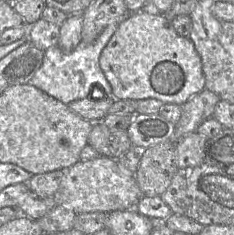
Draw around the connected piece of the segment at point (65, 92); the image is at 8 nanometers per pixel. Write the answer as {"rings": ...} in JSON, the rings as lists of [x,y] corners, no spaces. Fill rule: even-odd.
{"rings":[[[119,23],[106,26],[97,39],[92,43],[82,43],[71,52],[63,51],[58,45],[48,48],[44,52],[43,62],[34,74],[29,84],[39,88],[46,94],[68,105],[72,101],[93,98],[99,95],[101,89],[104,97],[112,97],[111,85],[100,68],[99,57],[108,41],[115,33]]]}

